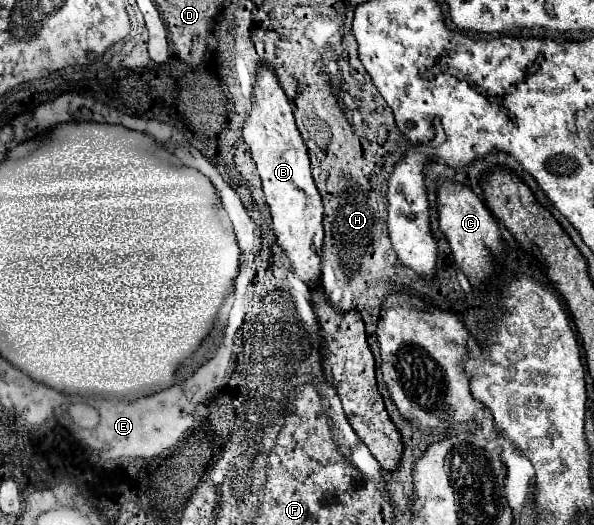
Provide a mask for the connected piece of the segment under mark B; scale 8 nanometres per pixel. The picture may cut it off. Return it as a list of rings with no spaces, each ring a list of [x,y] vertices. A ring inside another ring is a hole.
[[[265,66],[259,70],[253,98],[253,108],[243,126],[243,138],[251,148],[251,156],[263,180],[263,192],[271,210],[277,244],[285,250],[295,274],[309,288],[317,288],[321,284],[319,254],[323,248],[323,204],[311,178],[307,146],[295,126],[289,100],[273,70]]]

